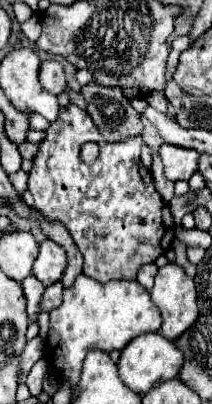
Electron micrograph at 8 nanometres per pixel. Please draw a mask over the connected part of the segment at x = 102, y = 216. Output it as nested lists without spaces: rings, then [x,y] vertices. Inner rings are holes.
[[[68,105],[60,111],[58,119],[50,123],[44,131],[44,139],[38,143],[38,153],[32,159],[32,169],[28,173],[28,189],[34,197],[34,205],[50,219],[58,219],[70,231],[74,243],[78,245],[84,257],[84,275],[98,281],[108,283],[114,279],[136,279],[140,265],[154,263],[156,257],[168,251],[168,245],[174,241],[174,219],[168,205],[156,193],[154,183],[150,185],[150,171],[146,171],[140,163],[142,137],[130,137],[122,143],[106,143],[90,115],[78,105]],[[88,141],[100,145],[100,155],[94,165],[86,165],[80,161],[80,147]]]

